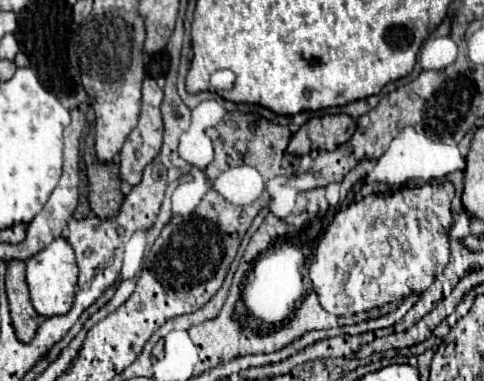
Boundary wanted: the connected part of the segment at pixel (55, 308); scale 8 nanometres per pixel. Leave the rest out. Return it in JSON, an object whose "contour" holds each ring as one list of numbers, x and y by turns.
{"contour":[[56,238,48,248,26,260,26,282,30,288,30,300,34,310,44,316,62,316,68,314,74,302,74,290,76,290,76,278,78,278,78,268,76,268,76,258,74,252,64,238]]}

